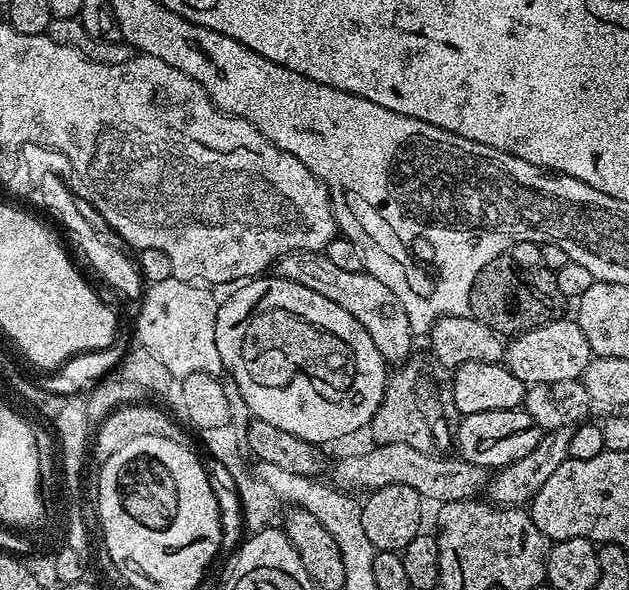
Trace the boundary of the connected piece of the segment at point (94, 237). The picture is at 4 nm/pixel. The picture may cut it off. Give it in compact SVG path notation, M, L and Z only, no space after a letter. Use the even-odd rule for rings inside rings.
M54 172L46 173L38 188L38 194L43 206L50 210L70 230L77 244L84 252L89 264L100 274L101 278L108 282L122 295L134 301L143 297L144 281L135 263L128 258L127 254L121 252L119 245L114 246L106 242L94 228L89 218L78 206L75 198L69 193L70 190L65 182Z

